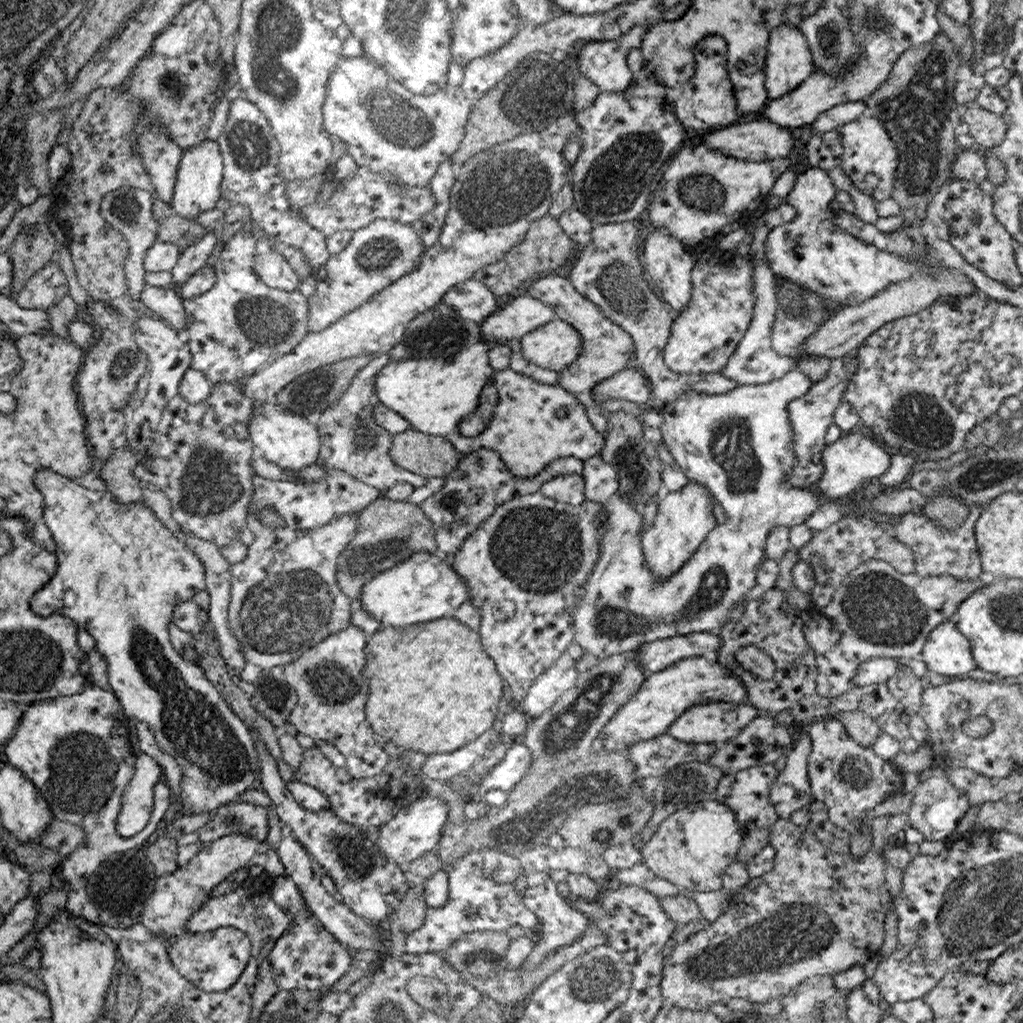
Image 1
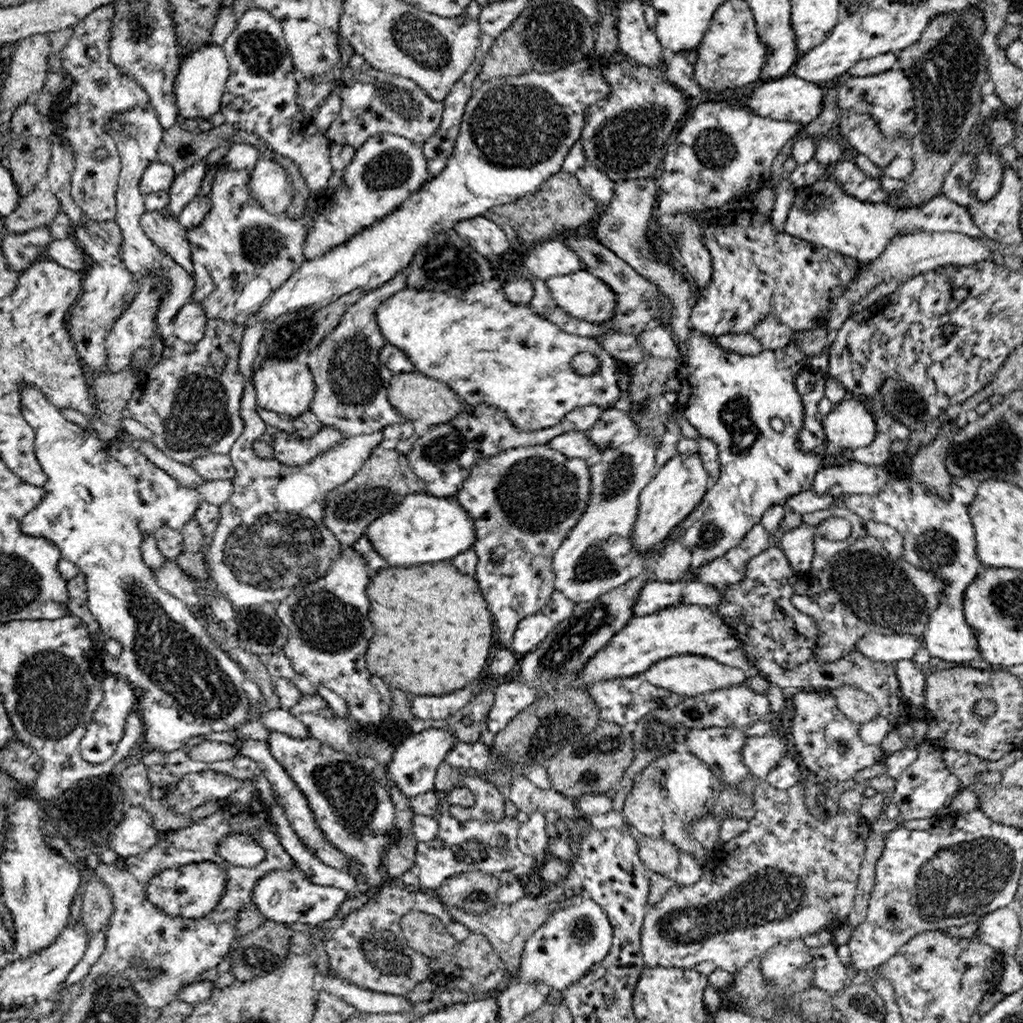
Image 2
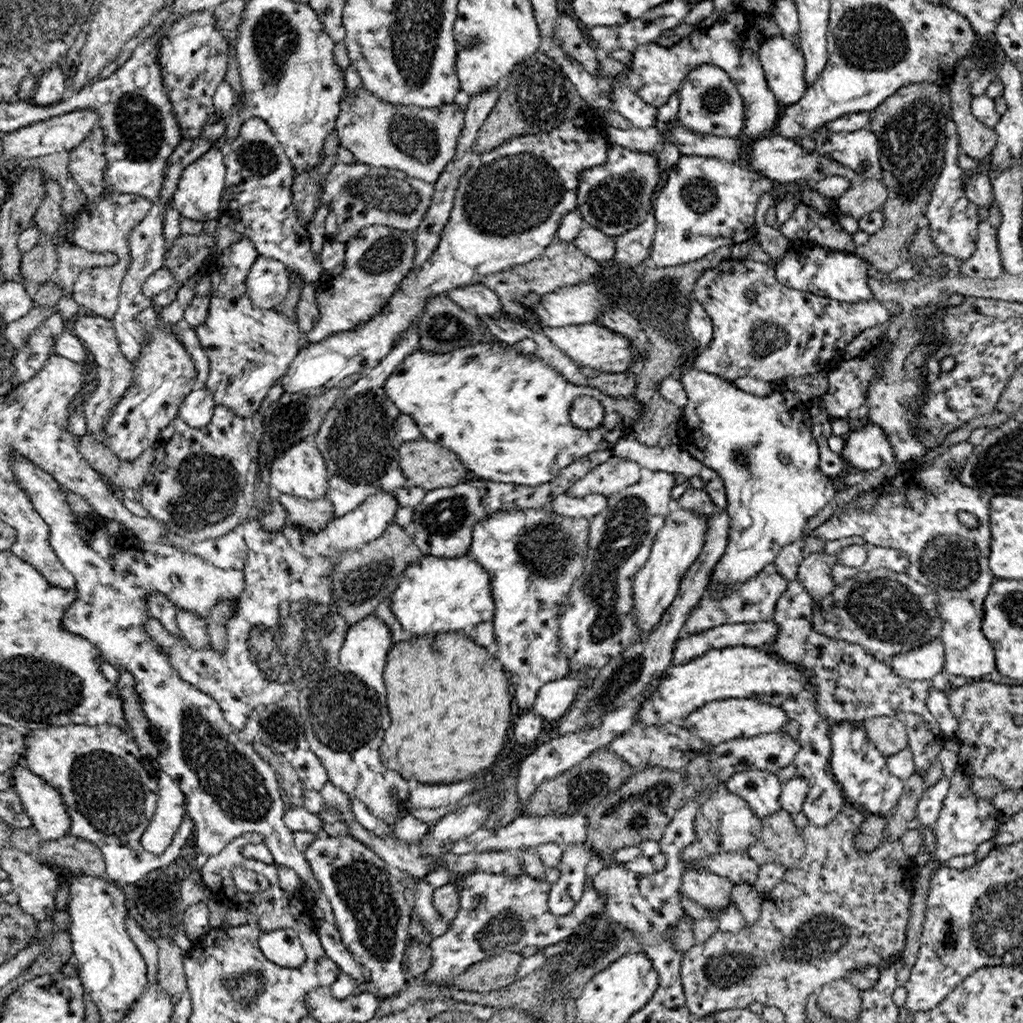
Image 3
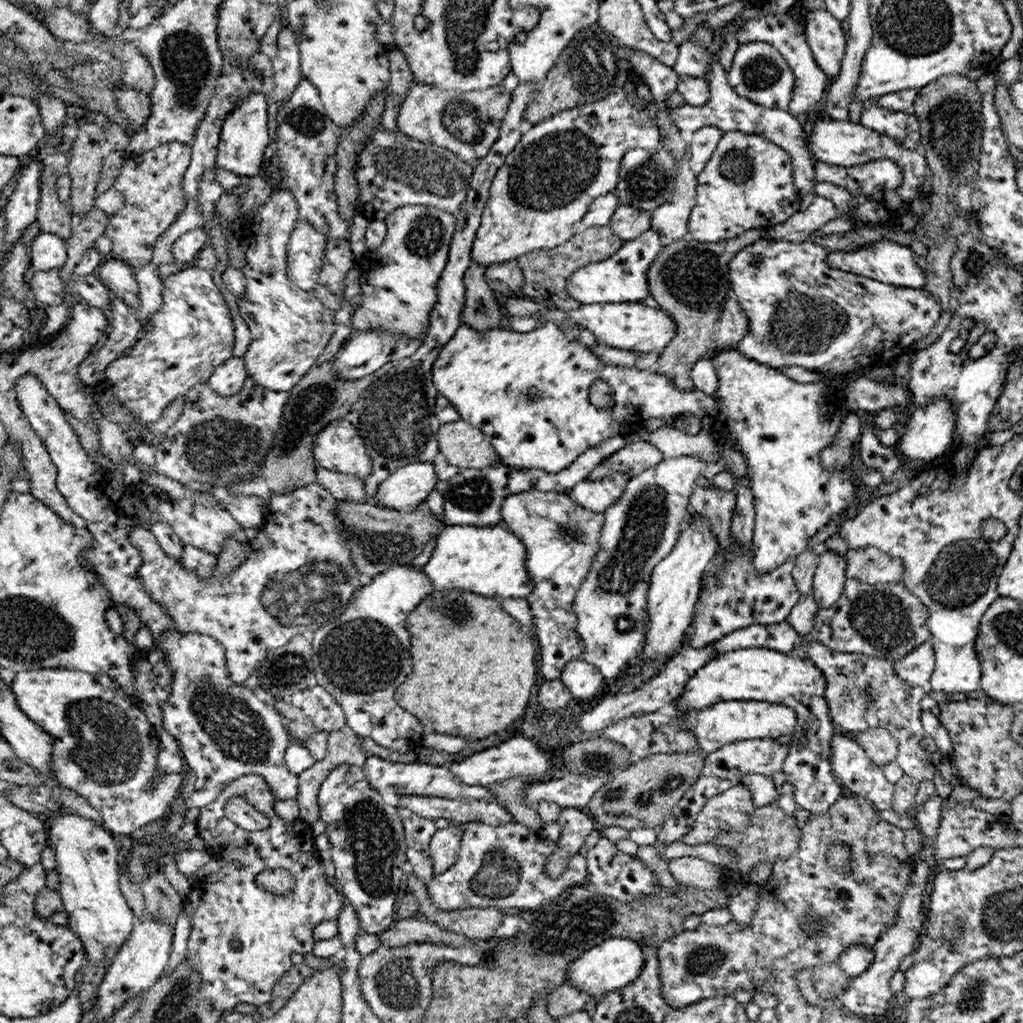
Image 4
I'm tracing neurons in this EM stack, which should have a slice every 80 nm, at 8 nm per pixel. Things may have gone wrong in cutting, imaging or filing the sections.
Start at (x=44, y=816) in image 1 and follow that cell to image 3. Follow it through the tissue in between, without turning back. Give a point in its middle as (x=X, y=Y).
(x=45, y=804)

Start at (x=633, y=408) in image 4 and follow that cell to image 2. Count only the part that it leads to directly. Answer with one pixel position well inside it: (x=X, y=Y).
(x=499, y=354)

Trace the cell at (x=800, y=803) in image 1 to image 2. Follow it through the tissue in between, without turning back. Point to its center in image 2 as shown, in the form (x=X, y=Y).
(x=761, y=754)

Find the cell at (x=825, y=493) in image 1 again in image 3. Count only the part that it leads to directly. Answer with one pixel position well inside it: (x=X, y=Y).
(x=865, y=451)

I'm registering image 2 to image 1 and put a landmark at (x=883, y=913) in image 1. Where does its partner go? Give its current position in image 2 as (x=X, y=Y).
(x=857, y=881)

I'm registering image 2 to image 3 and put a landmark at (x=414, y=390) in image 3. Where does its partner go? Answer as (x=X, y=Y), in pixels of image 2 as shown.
(x=411, y=320)

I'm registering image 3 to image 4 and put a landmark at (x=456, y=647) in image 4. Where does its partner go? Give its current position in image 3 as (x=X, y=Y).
(x=432, y=691)

